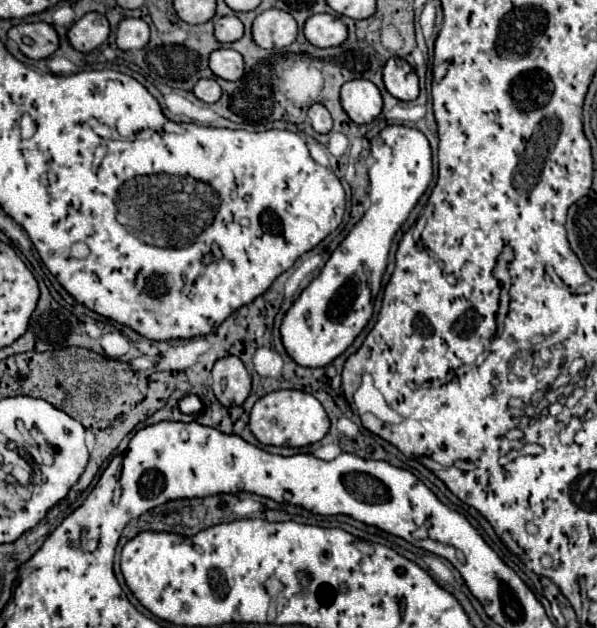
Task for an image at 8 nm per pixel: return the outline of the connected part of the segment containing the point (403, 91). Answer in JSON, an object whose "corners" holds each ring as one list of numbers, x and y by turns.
{"corners":[[390,58,384,66,384,86,398,100,416,100,418,76,402,58]]}

